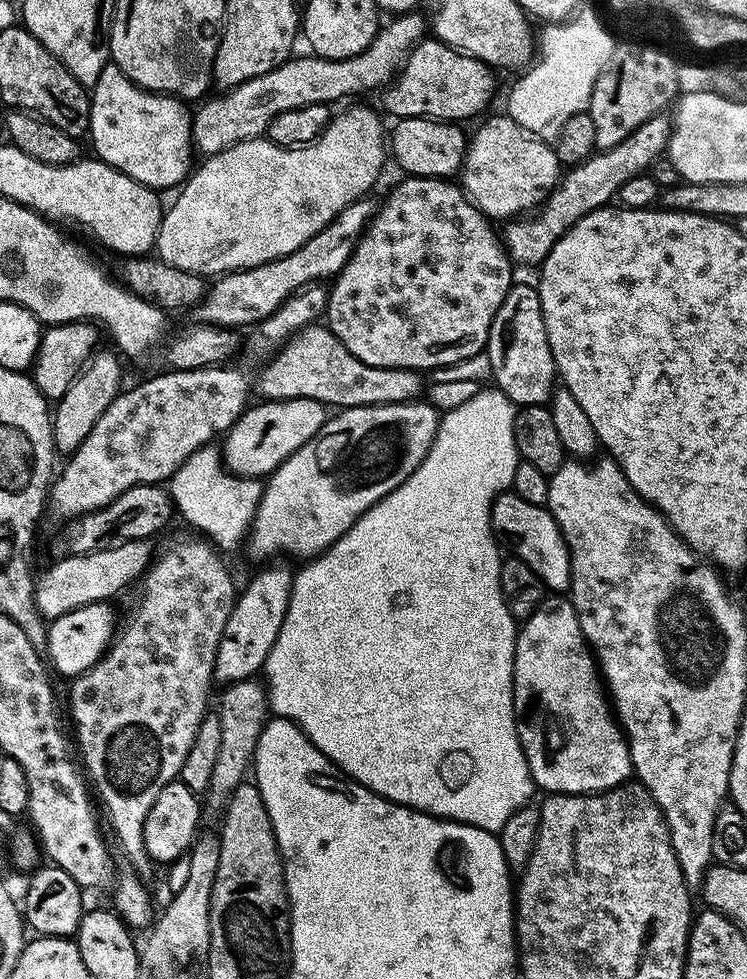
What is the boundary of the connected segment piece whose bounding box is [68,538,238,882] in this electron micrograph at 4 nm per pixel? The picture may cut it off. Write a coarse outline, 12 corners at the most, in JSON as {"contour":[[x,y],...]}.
{"contour":[[180,540],[71,681],[74,740],[131,871],[209,711],[236,604]]}

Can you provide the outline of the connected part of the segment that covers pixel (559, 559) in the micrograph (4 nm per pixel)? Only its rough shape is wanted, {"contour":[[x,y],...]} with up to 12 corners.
{"contour":[[511,490],[492,501],[492,531],[549,593],[571,589],[572,567],[545,505]]}

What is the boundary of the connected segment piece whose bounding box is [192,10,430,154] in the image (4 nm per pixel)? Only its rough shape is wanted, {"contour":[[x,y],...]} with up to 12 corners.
{"contour":[[397,15],[362,54],[315,54],[242,82],[192,118],[205,153],[259,140],[286,110],[387,85],[429,35]]}

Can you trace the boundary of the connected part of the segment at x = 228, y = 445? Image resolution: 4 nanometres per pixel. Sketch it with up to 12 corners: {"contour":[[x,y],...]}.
{"contour":[[270,400],[228,432],[229,472],[264,478],[326,419],[318,400]]}

